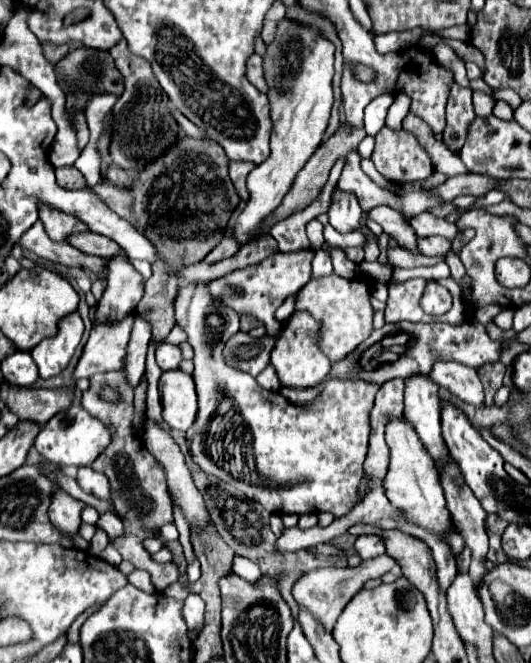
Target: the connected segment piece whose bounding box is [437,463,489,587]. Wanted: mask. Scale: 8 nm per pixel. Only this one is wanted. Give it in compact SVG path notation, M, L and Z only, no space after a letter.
M447 463L445 467L437 467L439 471L439 477L441 477L441 485L443 485L443 491L445 491L445 499L447 499L447 509L453 517L453 521L457 523L457 527L461 529L461 537L465 539L467 547L471 549L473 553L473 559L471 559L471 567L469 567L469 575L473 577L475 581L475 587L479 587L483 575L487 573L487 567L483 565L483 559L487 555L487 533L485 533L485 527L483 527L483 521L485 521L485 515L487 511L481 507L479 499L473 495L473 491L467 487L467 483L463 481L463 475L459 471L459 465L457 463Z

